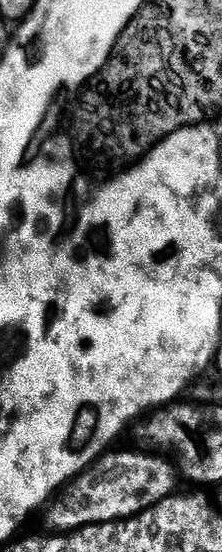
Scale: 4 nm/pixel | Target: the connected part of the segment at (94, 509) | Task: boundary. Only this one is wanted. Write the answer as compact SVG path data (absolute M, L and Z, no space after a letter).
M134 450L103 454L86 473L79 474L69 483L68 489L61 495L63 498L51 501L45 511L46 522L51 526L51 531L73 532L84 526L94 526L98 522L133 518L134 515L143 514L145 510L152 508L157 502L171 497L179 478L175 463L154 452Z

